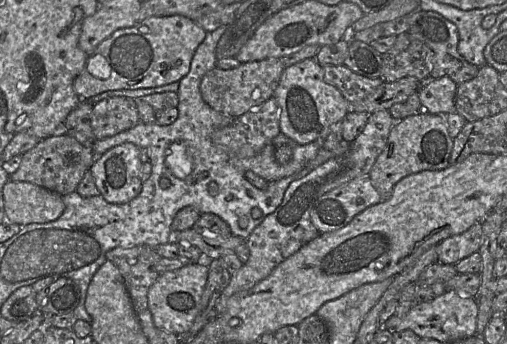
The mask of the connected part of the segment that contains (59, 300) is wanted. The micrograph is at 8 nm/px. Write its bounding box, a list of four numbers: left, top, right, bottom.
[36,277,80,315]

